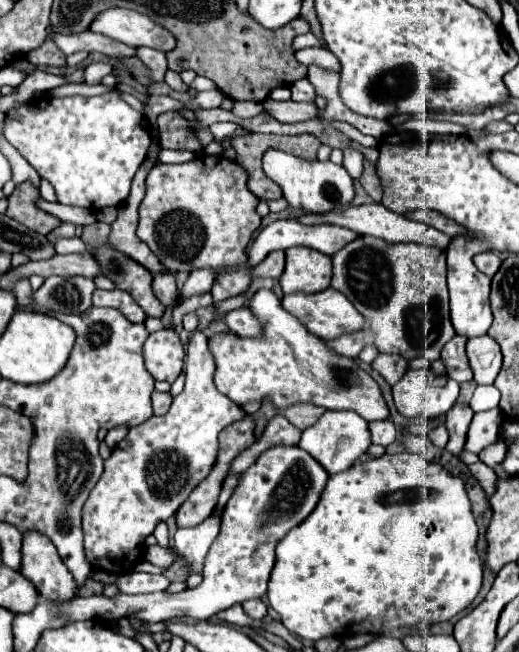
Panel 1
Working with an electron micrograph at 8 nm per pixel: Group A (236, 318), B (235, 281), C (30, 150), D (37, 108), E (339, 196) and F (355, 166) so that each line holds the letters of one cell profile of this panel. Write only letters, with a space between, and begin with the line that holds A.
A
B
C D
E
F

